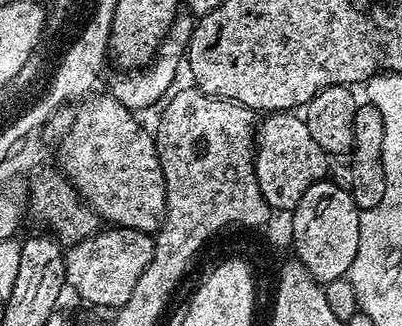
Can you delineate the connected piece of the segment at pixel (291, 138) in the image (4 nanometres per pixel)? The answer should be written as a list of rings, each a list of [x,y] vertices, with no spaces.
[[[273,113],[255,131],[253,164],[259,181],[259,189],[274,211],[292,212],[303,201],[303,193],[320,179],[326,178],[330,156],[311,137],[304,118],[297,113]]]

